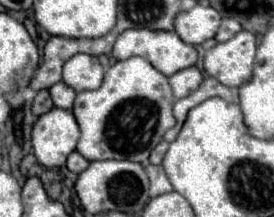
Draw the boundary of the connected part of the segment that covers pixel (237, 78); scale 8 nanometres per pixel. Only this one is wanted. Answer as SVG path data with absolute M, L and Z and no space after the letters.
M239 31L229 41L217 43L209 51L205 51L203 57L207 75L215 77L227 87L241 87L243 83L249 83L253 75L255 45L257 39L249 31Z

